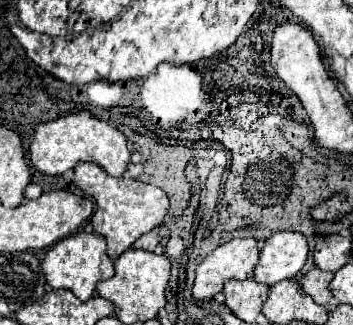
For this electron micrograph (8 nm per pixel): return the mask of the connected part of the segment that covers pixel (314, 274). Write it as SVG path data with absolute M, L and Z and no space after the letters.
M313 268L309 270L301 280L301 288L321 306L325 306L333 296L331 296L331 290L329 290L329 282L331 282L333 274L331 272L323 272L319 268Z

